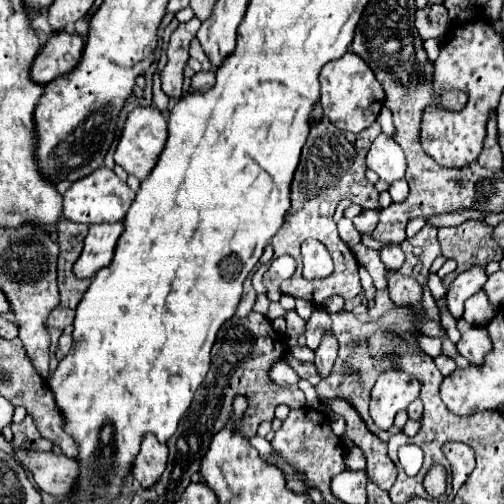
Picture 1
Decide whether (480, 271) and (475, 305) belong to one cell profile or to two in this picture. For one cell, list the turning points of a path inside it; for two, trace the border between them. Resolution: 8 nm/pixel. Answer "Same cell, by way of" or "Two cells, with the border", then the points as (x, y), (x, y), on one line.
Two cells, with the border (462, 318), (464, 304), (466, 303), (466, 300), (468, 300), (470, 296), (476, 294), (476, 292), (479, 292), (481, 289), (483, 289)

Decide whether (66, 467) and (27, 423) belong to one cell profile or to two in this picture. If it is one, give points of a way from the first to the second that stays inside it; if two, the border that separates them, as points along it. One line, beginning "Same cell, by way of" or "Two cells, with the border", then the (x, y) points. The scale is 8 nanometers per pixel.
Two cells, with the border (13, 449), (25, 446), (35, 451), (52, 451)

